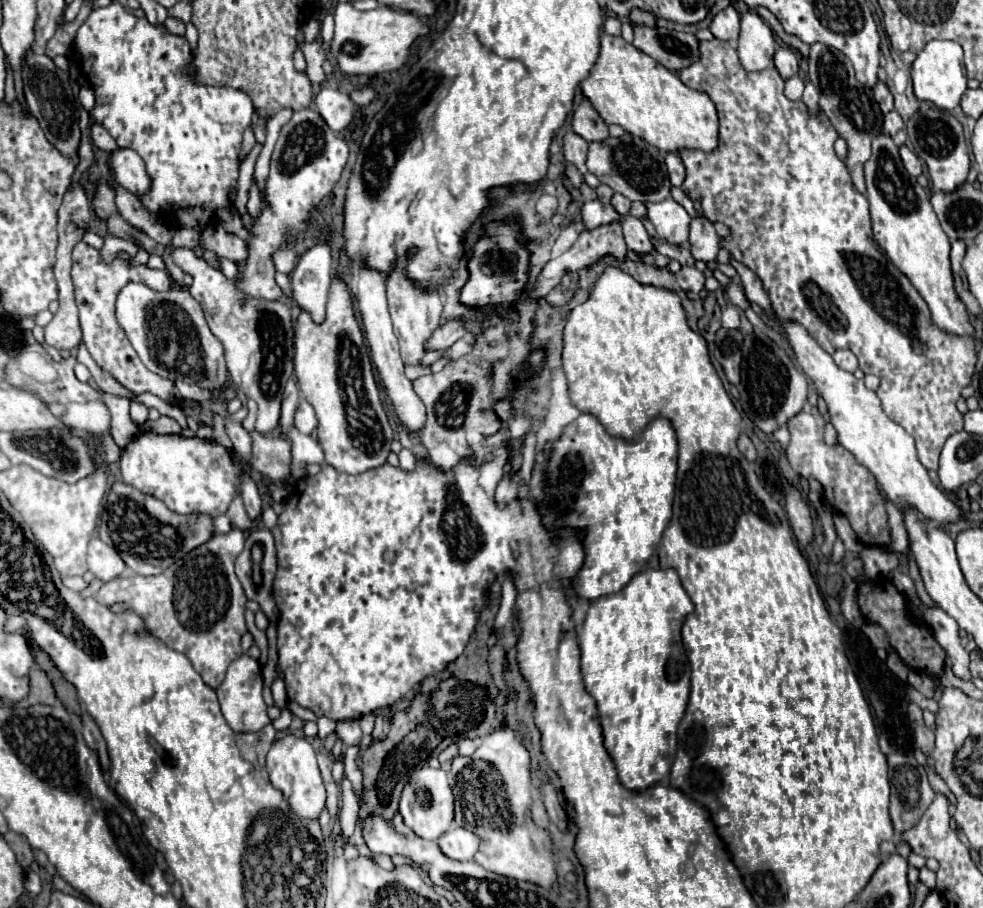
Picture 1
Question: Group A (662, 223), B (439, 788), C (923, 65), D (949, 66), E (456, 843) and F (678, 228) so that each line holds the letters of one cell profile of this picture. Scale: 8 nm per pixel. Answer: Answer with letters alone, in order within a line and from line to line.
A F
B
C D
E

